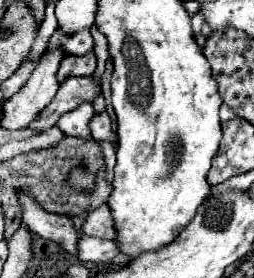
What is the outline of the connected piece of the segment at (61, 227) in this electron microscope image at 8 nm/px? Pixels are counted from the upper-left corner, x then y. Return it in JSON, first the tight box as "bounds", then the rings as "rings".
{"bounds":[18,192,78,254],"rings":[[[18,192],[20,204],[24,208],[24,224],[38,236],[56,242],[62,246],[66,252],[76,254],[76,242],[78,242],[78,232],[74,228],[74,222],[70,216],[60,216],[46,212],[36,204],[36,200],[28,192]]]}

